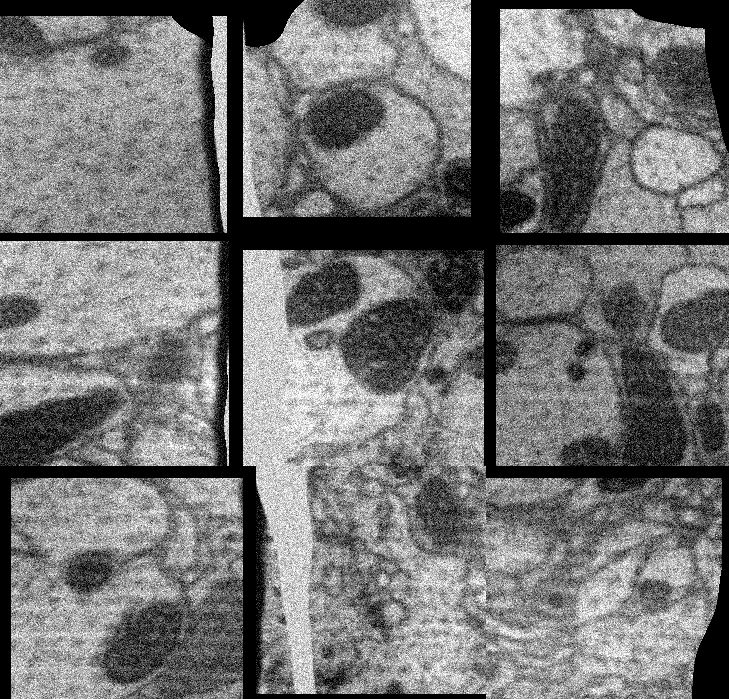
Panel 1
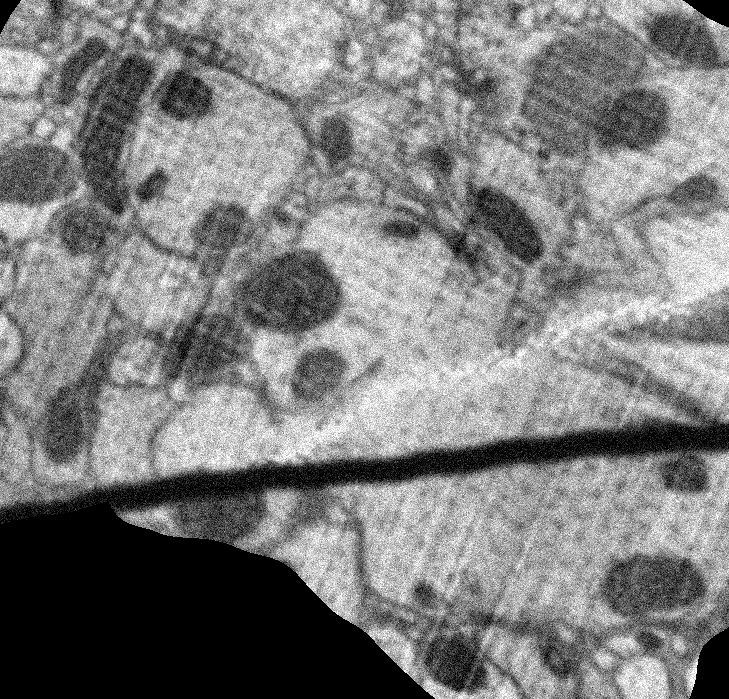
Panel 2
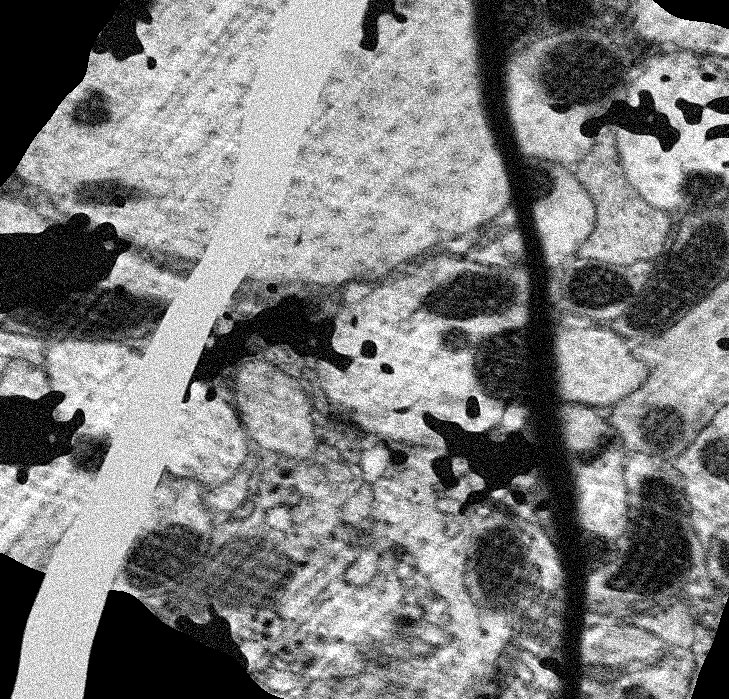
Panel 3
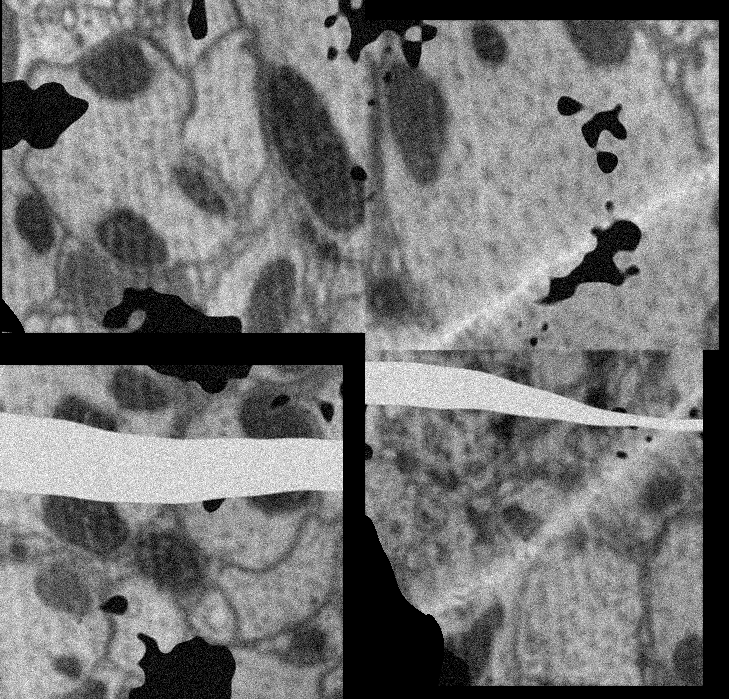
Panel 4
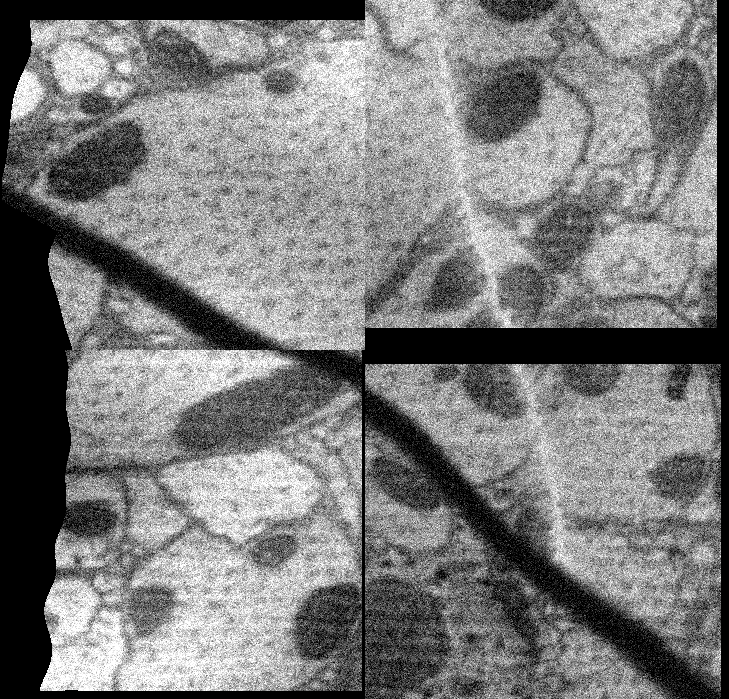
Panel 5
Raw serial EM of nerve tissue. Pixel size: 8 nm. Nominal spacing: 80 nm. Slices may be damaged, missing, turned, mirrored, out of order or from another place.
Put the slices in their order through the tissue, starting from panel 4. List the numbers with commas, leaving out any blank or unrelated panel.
4, 2, 5, 1, 3

